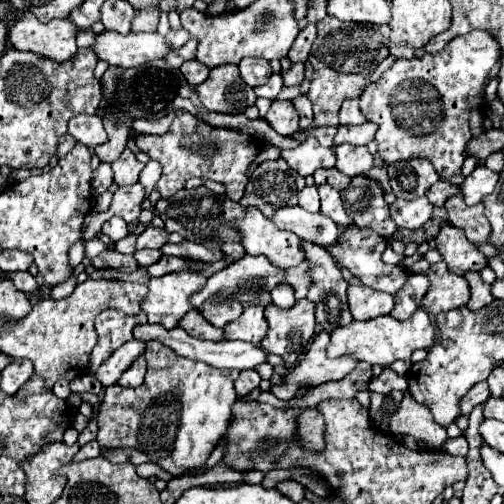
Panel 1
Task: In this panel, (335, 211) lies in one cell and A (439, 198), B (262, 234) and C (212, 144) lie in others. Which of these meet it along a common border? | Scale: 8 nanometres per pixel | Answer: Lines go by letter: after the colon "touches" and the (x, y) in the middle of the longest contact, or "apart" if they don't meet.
A: apart
B: apart
C: apart

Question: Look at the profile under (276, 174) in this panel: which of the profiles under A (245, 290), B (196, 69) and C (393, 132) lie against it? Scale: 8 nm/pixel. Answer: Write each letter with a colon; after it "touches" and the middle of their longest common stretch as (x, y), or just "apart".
A: apart
B: apart
C: apart

